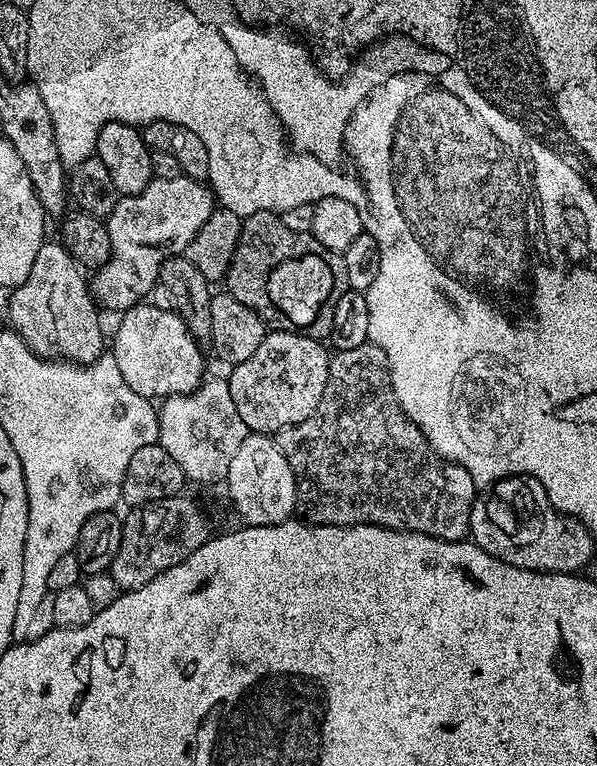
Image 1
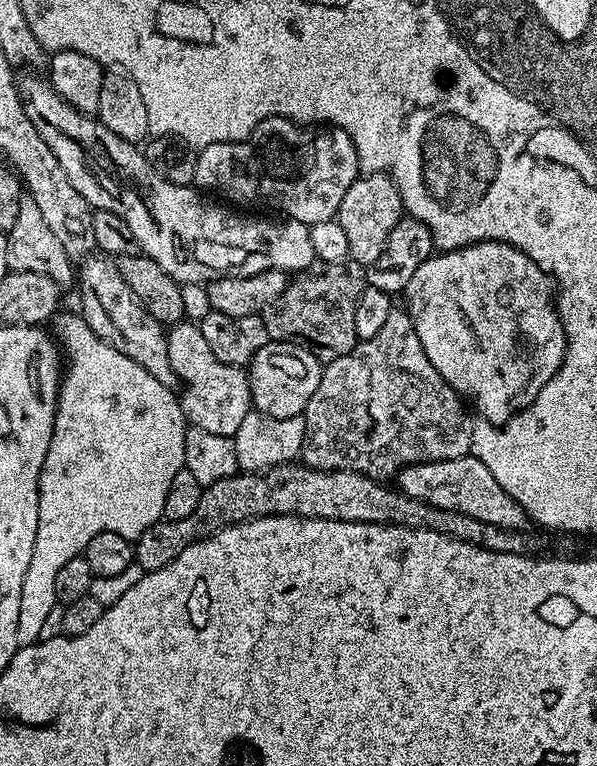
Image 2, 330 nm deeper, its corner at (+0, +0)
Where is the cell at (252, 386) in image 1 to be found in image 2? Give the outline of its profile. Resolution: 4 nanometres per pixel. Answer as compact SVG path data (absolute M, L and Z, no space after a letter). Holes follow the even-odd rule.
M273 340L262 346L258 354L254 354L246 371L255 411L270 418L294 418L303 416L310 398L314 398L314 390L318 390L322 362L308 348Z

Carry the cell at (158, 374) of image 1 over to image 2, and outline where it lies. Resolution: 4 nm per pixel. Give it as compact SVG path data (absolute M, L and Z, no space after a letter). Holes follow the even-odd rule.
M181 322L167 329L170 366L174 366L177 381L184 384L179 393L184 419L193 428L210 430L210 434L235 436L246 414L253 411L248 373L243 367L223 364L214 358L206 338L202 338L199 323Z

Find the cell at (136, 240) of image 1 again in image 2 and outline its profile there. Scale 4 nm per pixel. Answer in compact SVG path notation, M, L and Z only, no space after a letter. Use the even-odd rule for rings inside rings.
M271 116L261 120L247 140L218 142L199 149L194 184L229 205L265 204L281 217L310 225L336 218L346 190L361 172L356 147L346 130L301 126L285 116Z

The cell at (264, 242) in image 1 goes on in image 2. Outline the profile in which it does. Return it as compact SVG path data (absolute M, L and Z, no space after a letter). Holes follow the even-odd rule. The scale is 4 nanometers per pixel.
M313 263L311 268L297 272L289 279L286 290L277 298L276 303L263 313L264 325L269 341L281 340L287 344L297 344L308 348L321 362L337 360L355 348L358 341L354 330L354 306L366 286L366 272L359 264L321 264Z

